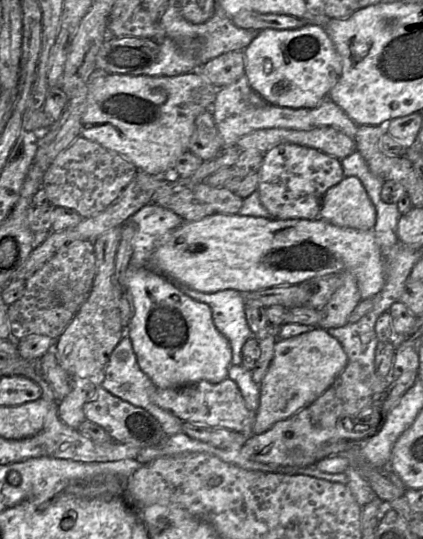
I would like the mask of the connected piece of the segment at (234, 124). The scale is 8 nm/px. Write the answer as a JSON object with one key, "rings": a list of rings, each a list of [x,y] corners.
{"rings":[[[245,73],[235,82],[222,88],[217,88],[216,99],[211,111],[223,141],[223,147],[235,146],[242,136],[259,129],[311,130],[330,126],[342,131],[351,139],[355,139],[359,126],[329,97],[323,99],[315,108],[293,109],[275,106],[267,102],[251,88]]]}

